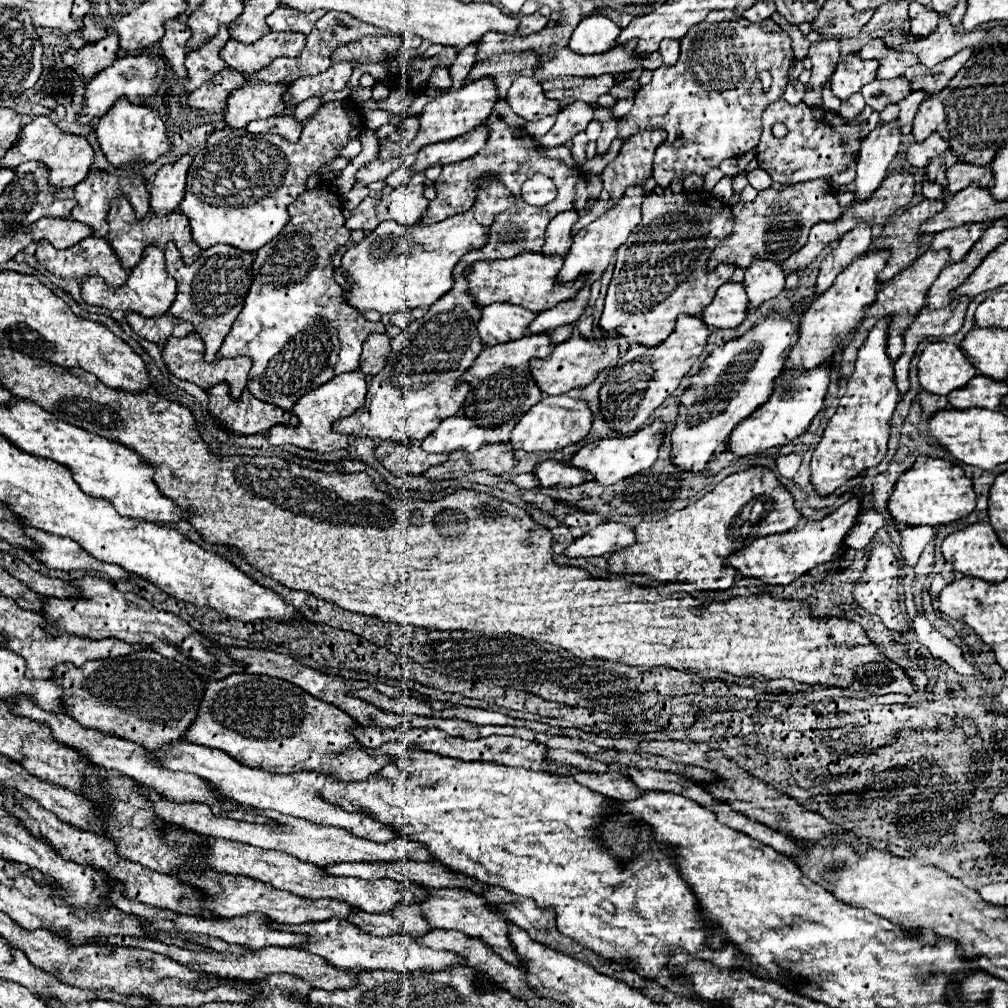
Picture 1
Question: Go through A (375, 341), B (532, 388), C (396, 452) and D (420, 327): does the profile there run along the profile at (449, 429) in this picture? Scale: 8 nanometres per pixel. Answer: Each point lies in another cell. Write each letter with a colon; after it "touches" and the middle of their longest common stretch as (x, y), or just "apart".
A: apart
B: touches (474, 420)
C: touches (431, 452)
D: touches (439, 424)

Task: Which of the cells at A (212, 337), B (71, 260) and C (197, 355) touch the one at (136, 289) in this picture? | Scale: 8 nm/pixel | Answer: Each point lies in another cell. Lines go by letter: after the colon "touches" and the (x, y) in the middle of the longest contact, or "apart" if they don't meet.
A: touches (172, 276)
B: touches (105, 280)
C: apart

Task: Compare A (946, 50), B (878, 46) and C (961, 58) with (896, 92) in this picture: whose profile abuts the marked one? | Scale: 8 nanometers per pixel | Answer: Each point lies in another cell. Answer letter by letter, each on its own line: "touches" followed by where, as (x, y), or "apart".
A: apart
B: touches (891, 78)
C: touches (909, 82)

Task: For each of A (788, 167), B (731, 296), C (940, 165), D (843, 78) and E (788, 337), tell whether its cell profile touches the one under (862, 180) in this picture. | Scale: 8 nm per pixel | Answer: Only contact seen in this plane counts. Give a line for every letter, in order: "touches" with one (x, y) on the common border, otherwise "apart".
A: touches (858, 153)
B: apart
C: apart
D: apart
E: apart

